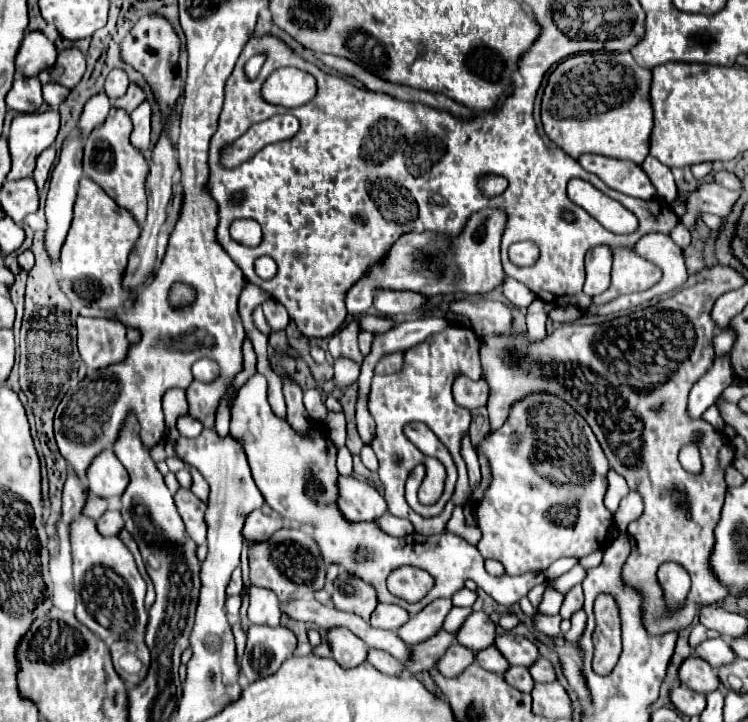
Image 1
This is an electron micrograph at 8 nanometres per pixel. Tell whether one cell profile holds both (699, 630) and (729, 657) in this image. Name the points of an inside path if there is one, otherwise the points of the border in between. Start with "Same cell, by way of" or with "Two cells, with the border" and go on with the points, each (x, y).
Two cells, with the border (695, 650), (699, 648), (699, 646), (703, 644), (704, 641), (719, 636)

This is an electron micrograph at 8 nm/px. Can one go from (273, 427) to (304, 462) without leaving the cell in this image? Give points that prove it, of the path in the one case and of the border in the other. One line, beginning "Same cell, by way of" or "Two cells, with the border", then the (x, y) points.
Same cell, by way of (278, 454)

